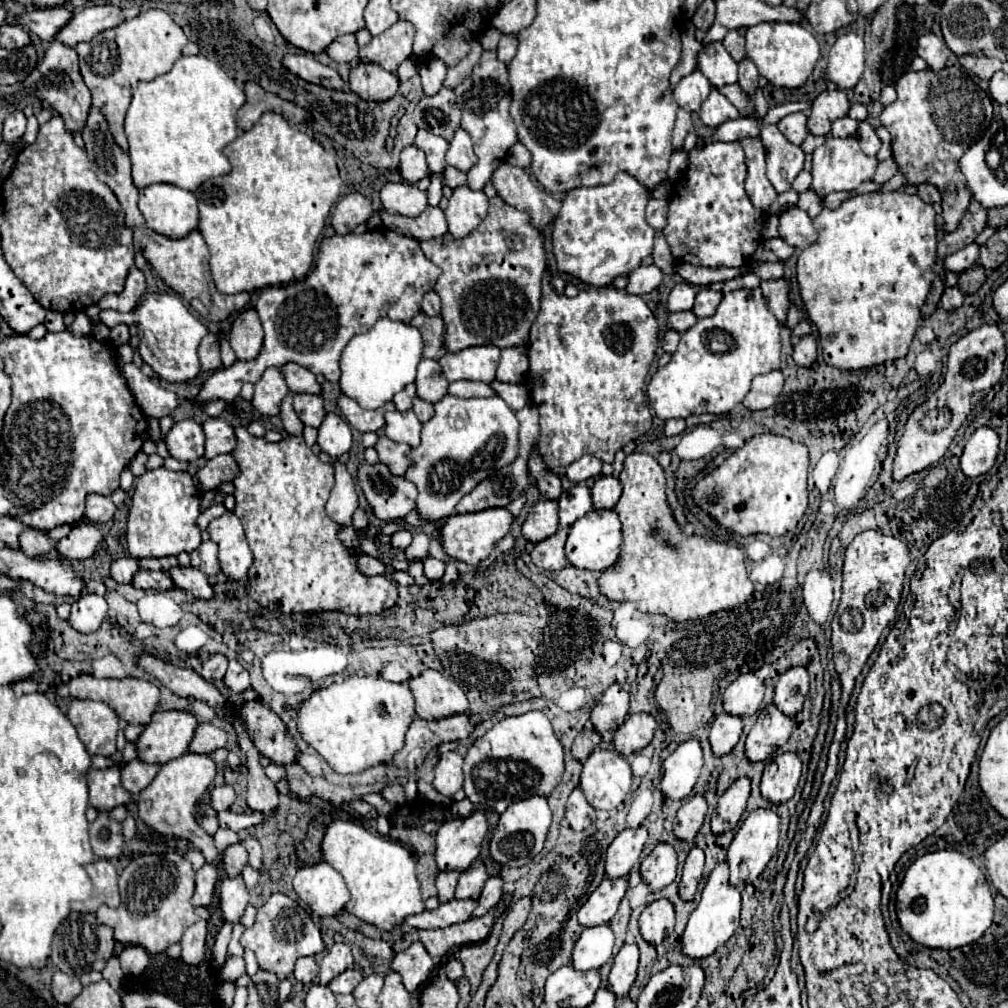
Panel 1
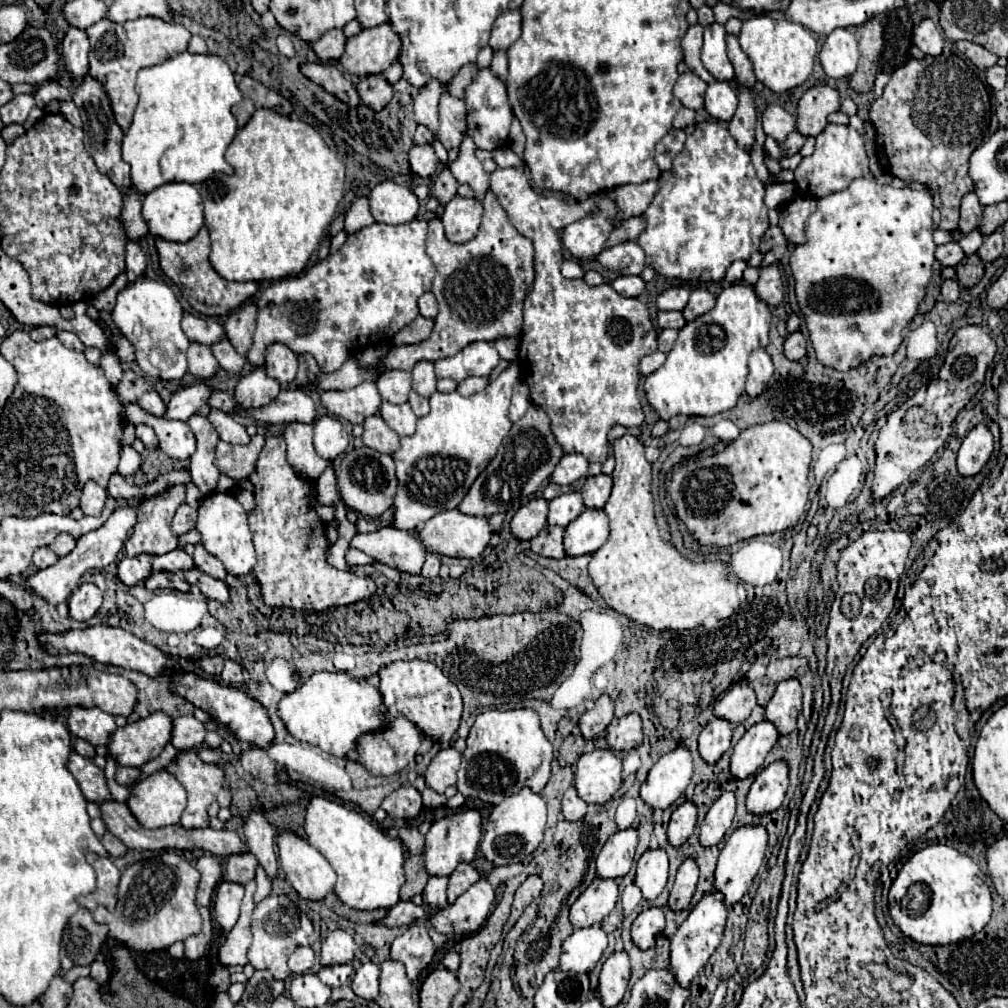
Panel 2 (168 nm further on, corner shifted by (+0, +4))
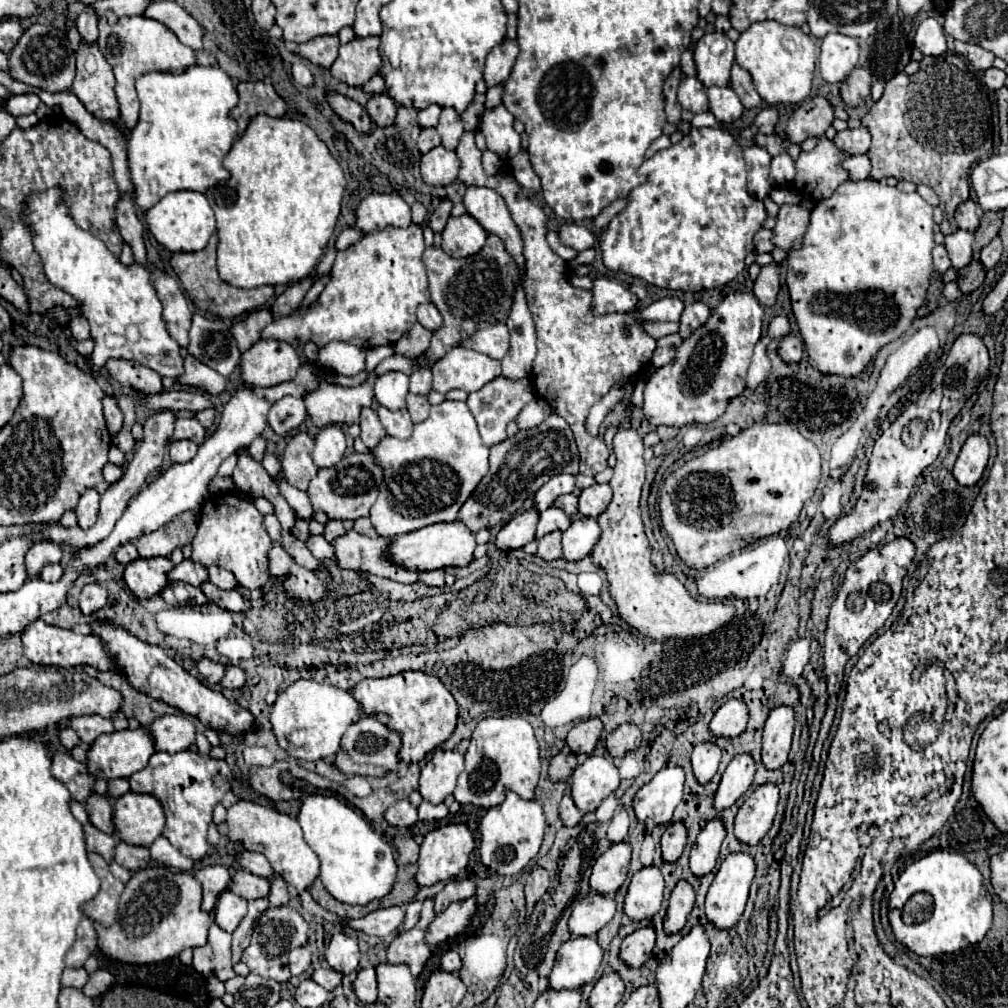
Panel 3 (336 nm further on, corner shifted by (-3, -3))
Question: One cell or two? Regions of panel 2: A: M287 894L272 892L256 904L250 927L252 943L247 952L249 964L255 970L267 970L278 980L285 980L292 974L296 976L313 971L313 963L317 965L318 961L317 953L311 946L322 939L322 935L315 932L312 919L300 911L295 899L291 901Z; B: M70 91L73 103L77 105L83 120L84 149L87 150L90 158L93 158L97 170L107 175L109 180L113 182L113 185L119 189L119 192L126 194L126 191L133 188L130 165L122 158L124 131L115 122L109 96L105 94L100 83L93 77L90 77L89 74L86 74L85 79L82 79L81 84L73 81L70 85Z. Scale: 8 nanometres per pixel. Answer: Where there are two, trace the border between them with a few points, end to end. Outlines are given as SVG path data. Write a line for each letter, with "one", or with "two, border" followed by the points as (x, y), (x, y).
A: two, border (310, 946), (299, 946), (288, 957), (287, 966), (292, 973)
B: one

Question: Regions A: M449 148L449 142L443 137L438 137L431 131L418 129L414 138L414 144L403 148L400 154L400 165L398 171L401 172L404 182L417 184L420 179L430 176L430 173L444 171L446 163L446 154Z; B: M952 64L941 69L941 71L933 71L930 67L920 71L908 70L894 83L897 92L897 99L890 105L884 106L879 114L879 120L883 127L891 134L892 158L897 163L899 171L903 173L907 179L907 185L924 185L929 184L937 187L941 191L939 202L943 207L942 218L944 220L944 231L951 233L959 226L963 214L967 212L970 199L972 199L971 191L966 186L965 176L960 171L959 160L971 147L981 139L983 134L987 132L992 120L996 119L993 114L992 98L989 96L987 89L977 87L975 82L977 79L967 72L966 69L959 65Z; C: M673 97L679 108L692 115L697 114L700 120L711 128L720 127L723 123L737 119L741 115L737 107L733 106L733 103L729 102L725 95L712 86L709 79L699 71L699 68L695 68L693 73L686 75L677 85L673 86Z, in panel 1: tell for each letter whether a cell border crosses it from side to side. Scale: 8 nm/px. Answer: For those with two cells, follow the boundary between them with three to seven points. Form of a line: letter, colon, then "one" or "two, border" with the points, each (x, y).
A: two, border (413, 144), (424, 153), (430, 172)
B: one
C: two, border (713, 87), (701, 103), (697, 114)

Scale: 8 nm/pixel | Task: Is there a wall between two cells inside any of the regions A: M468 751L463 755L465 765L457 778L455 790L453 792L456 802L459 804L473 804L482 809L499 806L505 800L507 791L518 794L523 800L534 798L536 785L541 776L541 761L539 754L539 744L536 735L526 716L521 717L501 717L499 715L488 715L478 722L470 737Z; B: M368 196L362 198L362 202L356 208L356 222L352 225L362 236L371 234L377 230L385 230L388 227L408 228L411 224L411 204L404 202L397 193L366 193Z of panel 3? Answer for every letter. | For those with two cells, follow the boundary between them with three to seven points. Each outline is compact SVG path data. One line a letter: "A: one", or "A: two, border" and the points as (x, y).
A: one
B: one

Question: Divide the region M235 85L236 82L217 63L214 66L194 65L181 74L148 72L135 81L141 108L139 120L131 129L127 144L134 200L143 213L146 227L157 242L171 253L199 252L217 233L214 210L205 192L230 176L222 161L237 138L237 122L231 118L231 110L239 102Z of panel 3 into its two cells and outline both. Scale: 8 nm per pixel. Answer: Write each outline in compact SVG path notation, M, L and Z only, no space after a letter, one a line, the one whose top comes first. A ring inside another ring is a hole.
M216 63L214 66L199 66L194 65L181 74L173 74L173 72L148 72L143 76L139 76L135 81L135 89L137 91L138 99L141 104L139 120L136 123L134 129L131 129L129 136L129 141L127 144L127 157L129 164L129 172L131 174L131 181L133 184L133 195L135 203L137 204L138 210L140 212L145 212L150 210L152 206L156 205L160 199L164 198L166 194L170 192L177 192L179 190L191 190L194 192L205 193L210 187L214 187L215 184L227 180L230 173L224 166L222 166L222 161L224 157L230 151L233 141L237 138L237 122L234 118L231 118L231 110L234 109L236 104L239 102L239 96L235 88L236 82L220 68Z
M191 190L170 192L150 210L143 212L143 216L146 227L157 242L171 253L199 252L206 247L209 238L217 233L214 210L208 203L205 193Z

